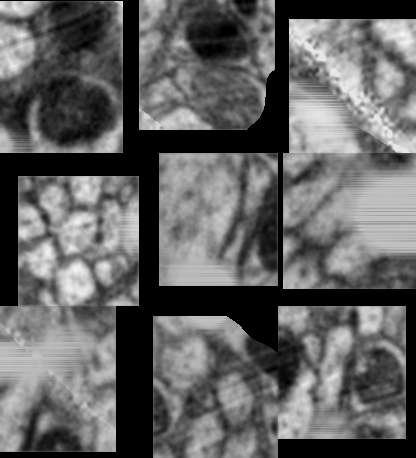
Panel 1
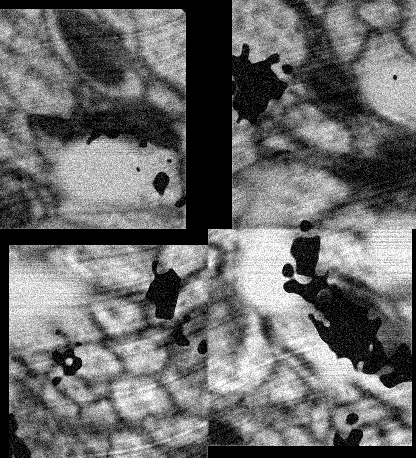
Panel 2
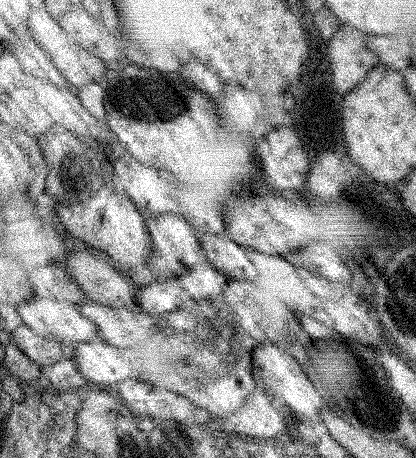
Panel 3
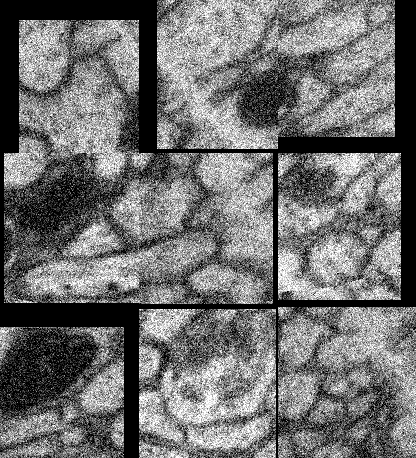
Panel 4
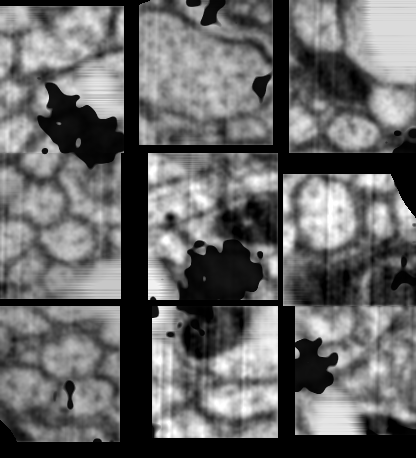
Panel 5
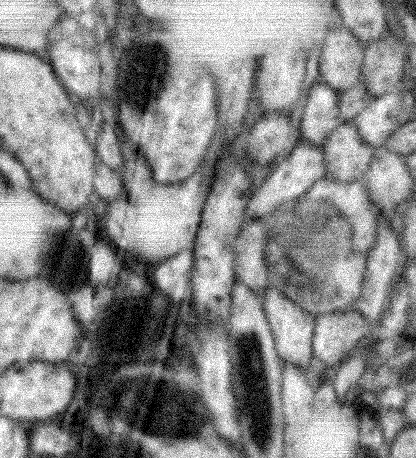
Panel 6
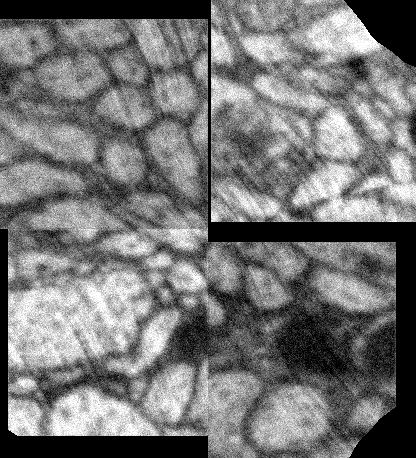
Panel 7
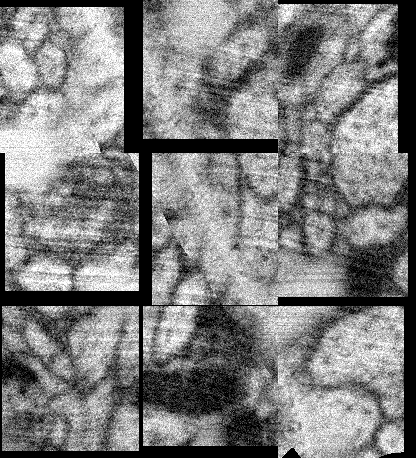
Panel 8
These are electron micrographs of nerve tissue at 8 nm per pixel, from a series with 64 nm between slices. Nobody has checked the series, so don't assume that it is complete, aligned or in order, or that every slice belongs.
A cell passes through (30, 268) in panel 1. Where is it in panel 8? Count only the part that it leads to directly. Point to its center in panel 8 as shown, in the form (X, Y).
(39, 110)

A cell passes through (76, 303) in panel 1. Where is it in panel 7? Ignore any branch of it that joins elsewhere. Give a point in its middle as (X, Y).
(216, 46)

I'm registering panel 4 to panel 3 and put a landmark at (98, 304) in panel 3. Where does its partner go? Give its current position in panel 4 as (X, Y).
(313, 323)

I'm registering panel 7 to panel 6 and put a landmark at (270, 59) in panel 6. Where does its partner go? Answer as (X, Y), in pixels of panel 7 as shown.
(64, 153)

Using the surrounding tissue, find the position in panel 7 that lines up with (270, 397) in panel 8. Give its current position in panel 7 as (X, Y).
(379, 393)

